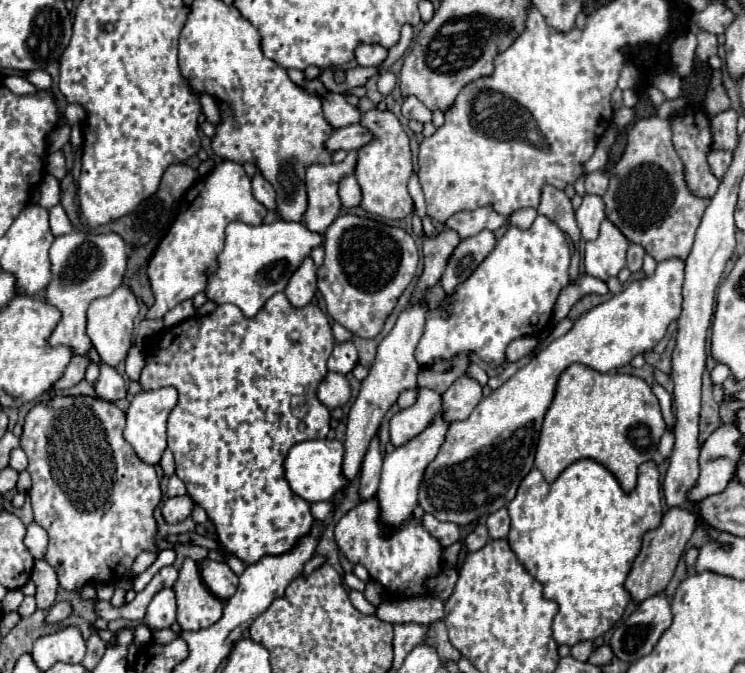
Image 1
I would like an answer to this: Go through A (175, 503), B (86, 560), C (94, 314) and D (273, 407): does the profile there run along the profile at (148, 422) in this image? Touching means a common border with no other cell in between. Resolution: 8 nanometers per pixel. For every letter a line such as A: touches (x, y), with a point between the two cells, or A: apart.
A: apart
B: touches (131, 445)
C: apart
D: touches (172, 409)

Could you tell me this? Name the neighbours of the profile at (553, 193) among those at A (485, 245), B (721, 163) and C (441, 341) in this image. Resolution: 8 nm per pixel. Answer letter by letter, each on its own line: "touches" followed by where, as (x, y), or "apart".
A: apart
B: apart
C: touches (558, 227)

